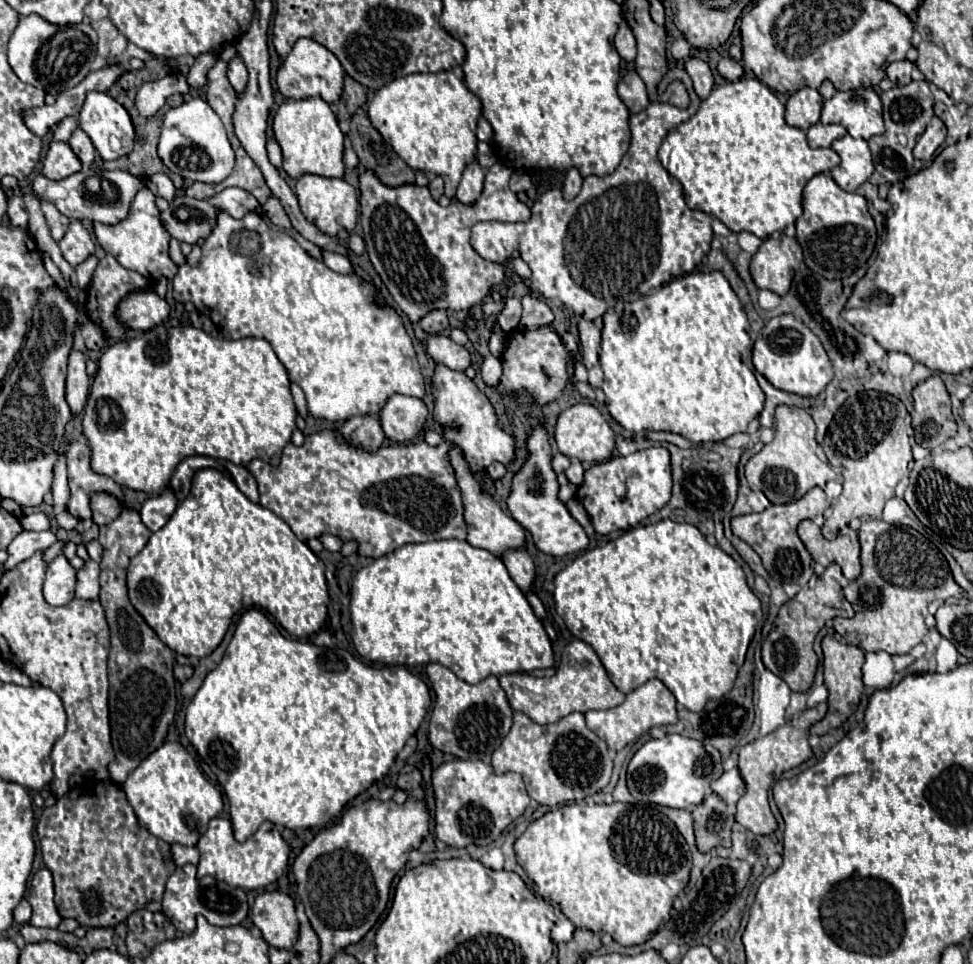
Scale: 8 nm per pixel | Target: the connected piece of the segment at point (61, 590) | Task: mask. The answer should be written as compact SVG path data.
M60 554L48 564L44 580L44 598L52 606L64 606L74 598L74 588L76 588L76 570Z

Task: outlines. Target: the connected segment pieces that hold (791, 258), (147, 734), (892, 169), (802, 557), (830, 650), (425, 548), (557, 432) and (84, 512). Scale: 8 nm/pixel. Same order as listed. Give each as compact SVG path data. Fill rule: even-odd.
M766 238L750 262L750 274L756 286L760 290L772 290L778 296L784 296L790 290L790 282L796 272L796 256L800 264L802 248L796 238Z
M124 508L122 514L106 524L100 526L100 544L104 548L102 560L100 560L100 604L104 612L108 612L108 628L110 628L110 660L108 660L108 680L110 680L110 726L112 726L112 746L116 752L116 760L108 766L110 778L118 784L126 780L126 776L148 756L152 754L166 738L168 726L174 720L176 712L176 686L174 686L174 676L172 676L172 666L174 666L174 652L168 650L168 646L156 636L156 632L144 622L144 618L134 610L134 606L128 600L126 594L126 568L130 560L146 546L148 536L152 532L142 524L140 514L134 510ZM126 652L130 656L128 666L118 666L116 664L116 654Z
M910 82L906 86L894 86L888 92L880 94L884 104L884 124L886 132L880 136L874 136L868 140L868 146L872 150L874 160L874 174L870 176L872 184L884 184L884 182L898 182L904 180L912 168L912 148L918 140L918 136L924 132L926 124L934 116L932 112L932 94L928 90L926 82Z
M822 488L810 490L804 498L790 502L790 504L772 504L764 512L752 512L746 516L736 516L732 518L732 532L742 538L746 544L750 544L758 556L762 558L764 568L768 574L778 580L778 582L790 582L798 586L806 586L808 580L814 574L814 560L810 552L804 548L802 540L796 536L796 526L802 520L814 520L816 514L822 514L828 508L828 498Z
M824 636L822 640L822 652L824 652L824 684L828 686L828 714L822 722L814 724L810 728L810 734L822 736L832 728L838 728L858 706L860 694L864 690L860 668L864 664L864 652L852 644L844 644L834 640L832 636Z
M434 540L434 542L422 542L422 544L406 544L398 550L394 550L392 554L376 558L372 564L362 568L354 578L350 612L352 612L352 626L354 626L352 628L354 646L362 658L376 662L376 664L420 666L430 664L430 662L438 662L438 664L450 668L460 680L464 680L468 684L482 682L486 676L502 676L508 672L530 672L536 668L550 668L554 664L554 652L552 652L550 638L548 638L542 622L534 614L532 606L528 604L526 596L522 594L522 590L518 590L516 582L510 578L504 562L498 556L490 554L488 550L470 546L466 540Z
M588 402L574 404L558 416L556 428L554 428L554 440L558 444L558 450L564 456L576 458L586 464L590 464L590 462L596 464L596 462L608 460L612 454L612 448L614 448L614 432L610 430L606 418Z
M72 442L66 450L68 460L68 486L70 486L70 502L66 512L74 518L90 518L90 494L96 490L112 492L116 498L124 498L122 488L108 476L100 476L90 468L90 448L80 442Z

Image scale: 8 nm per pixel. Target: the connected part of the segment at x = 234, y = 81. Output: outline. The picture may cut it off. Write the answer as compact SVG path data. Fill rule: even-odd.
M238 56L228 62L228 80L230 80L232 88L236 90L236 94L242 94L242 90L246 90L248 72L246 72L244 62Z

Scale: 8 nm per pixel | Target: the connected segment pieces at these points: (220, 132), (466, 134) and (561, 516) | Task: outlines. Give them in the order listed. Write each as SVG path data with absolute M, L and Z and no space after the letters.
M190 98L182 106L168 110L162 124L158 154L174 174L204 184L222 182L234 168L234 150L226 138L226 130L218 114L202 98Z
M450 70L436 74L410 74L396 78L382 86L372 102L368 104L368 116L372 126L382 134L382 138L396 150L396 154L412 168L432 172L444 178L446 196L454 198L460 176L468 162L476 158L476 118L480 116L480 100L458 80Z
M538 426L530 434L528 452L530 452L528 462L514 476L512 494L508 498L508 512L522 528L526 528L532 534L532 540L540 552L550 554L550 556L566 556L566 554L584 550L588 546L588 536L584 528L570 516L566 506L558 500L558 482L550 466L550 460L552 460L550 440L542 426Z

